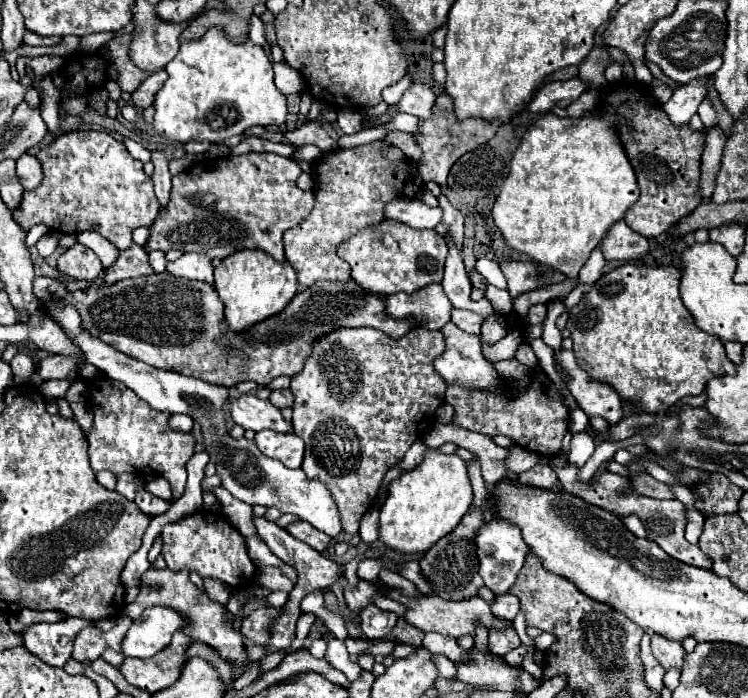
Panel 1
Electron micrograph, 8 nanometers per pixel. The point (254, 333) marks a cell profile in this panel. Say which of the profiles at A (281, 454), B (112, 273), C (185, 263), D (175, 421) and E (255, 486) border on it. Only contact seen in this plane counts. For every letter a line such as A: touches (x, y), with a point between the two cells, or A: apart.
A: apart
B: touches (127, 278)
C: touches (189, 278)
D: apart
E: touches (134, 357)

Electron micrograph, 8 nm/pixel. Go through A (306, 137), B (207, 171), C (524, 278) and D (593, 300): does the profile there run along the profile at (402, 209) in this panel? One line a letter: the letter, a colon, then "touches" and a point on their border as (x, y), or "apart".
A: apart
B: apart
C: apart
D: apart

